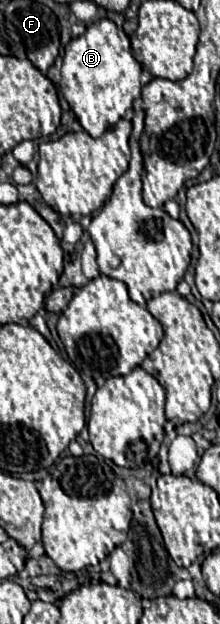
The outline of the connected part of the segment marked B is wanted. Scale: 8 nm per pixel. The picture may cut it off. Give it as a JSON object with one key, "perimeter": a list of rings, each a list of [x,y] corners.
{"perimeter":[[[110,19],[92,23],[86,33],[66,45],[63,56],[59,89],[76,119],[90,137],[100,137],[108,127],[116,125],[134,101],[142,97],[140,89],[140,63],[132,55],[130,41]]]}

